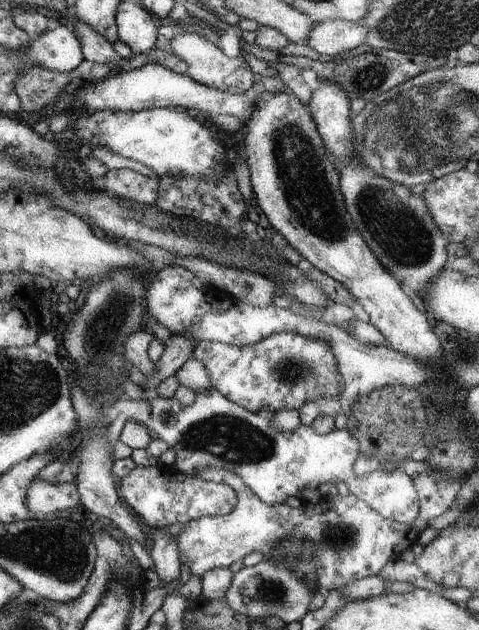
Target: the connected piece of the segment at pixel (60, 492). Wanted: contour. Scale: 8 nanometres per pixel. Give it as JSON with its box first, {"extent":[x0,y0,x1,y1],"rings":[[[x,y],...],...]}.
{"extent":[25,479,80,517],"rings":[[[35,479],[25,493],[25,505],[36,517],[49,517],[55,511],[75,508],[80,504],[76,482],[47,483]]]}

